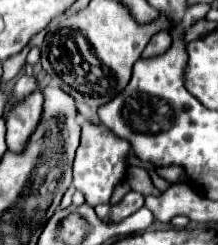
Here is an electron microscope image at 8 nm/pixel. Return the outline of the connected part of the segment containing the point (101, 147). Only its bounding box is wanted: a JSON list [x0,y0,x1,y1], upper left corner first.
[73,120,135,206]

